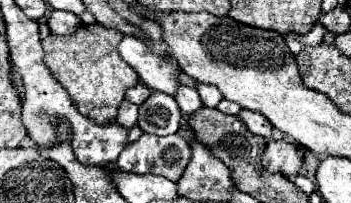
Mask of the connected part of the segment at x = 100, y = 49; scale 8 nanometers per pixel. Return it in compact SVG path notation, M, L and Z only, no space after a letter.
M92 23L92 25L80 25L72 35L64 35L64 37L56 37L56 35L48 35L44 41L42 41L42 47L44 47L44 63L46 67L50 67L52 75L68 89L74 105L78 107L78 111L98 123L108 123L116 117L116 111L118 111L118 105L122 103L124 99L124 93L126 89L130 89L132 85L138 85L138 75L132 67L128 67L122 59L120 59L120 53L116 51L116 43L120 43L124 35L116 29L108 29L100 23Z

